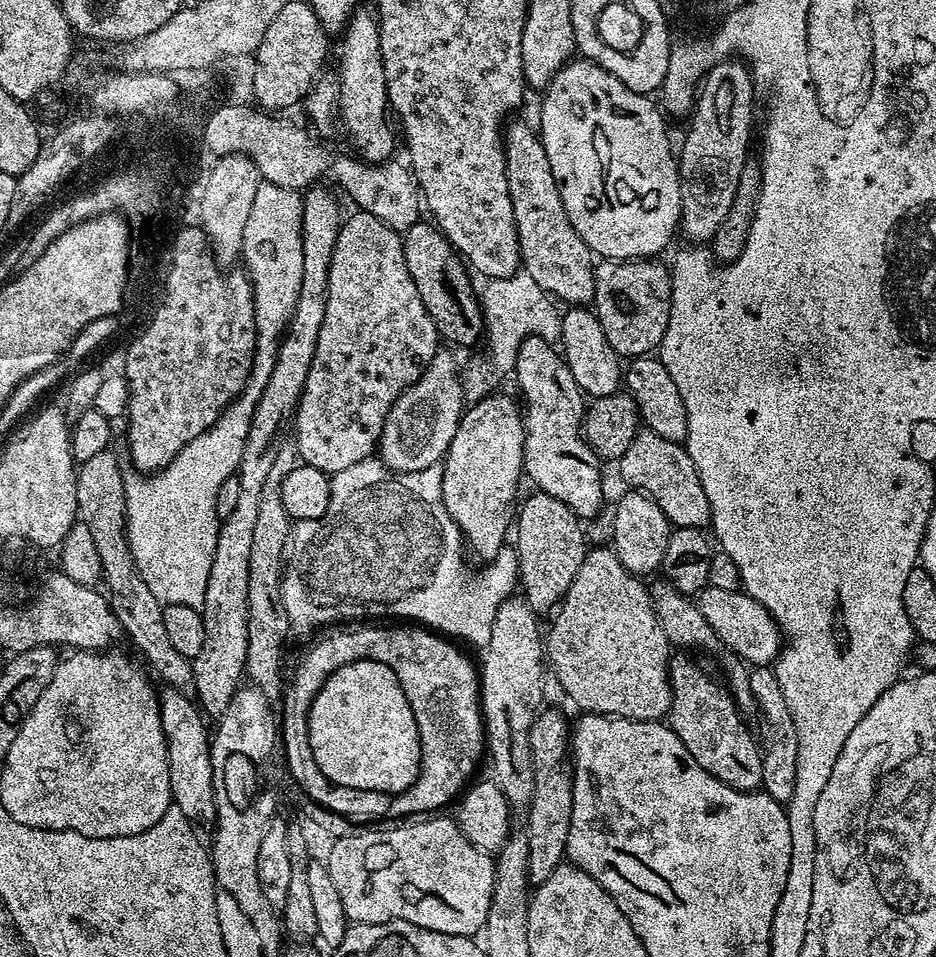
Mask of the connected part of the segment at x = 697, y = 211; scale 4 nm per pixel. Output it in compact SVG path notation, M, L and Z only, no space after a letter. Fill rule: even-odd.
M739 59L716 64L701 83L690 116L690 128L678 152L680 170L679 229L691 243L706 244L733 206L738 181L748 166L746 158L754 120L756 83L751 69Z

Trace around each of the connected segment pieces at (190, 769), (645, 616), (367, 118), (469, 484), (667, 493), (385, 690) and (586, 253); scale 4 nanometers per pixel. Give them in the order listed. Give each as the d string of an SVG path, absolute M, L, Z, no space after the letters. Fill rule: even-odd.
M165 687L159 693L160 717L164 726L164 737L168 742L168 765L170 766L170 790L172 791L172 803L186 814L193 825L211 825L216 819L216 792L212 783L212 745L210 743L210 728L204 725L205 717L201 709L195 703L191 704L189 697L175 688Z
M589 547L584 553L584 561L570 586L570 590L564 595L554 615L551 617L552 629L546 632L546 660L550 665L551 675L558 678L565 697L573 700L584 714L595 714L598 716L615 716L621 720L654 720L663 721L668 715L668 708L672 705L672 681L668 678L668 665L670 663L670 645L666 634L662 634L662 626L654 614L654 606L649 589L644 588L645 581L641 577L634 576L622 566L622 562L616 557L611 547L592 548Z
M357 7L343 29L344 53L340 56L338 83L338 117L344 123L344 132L352 139L358 156L369 165L382 164L393 159L392 151L398 144L398 136L388 125L390 105L384 73L384 55L380 45L380 22L371 7Z
M499 394L485 396L484 399L475 401L467 409L464 419L450 442L448 453L442 461L444 505L450 516L454 518L454 522L459 526L467 547L471 551L473 548L484 559L484 562L496 559L500 549L505 547L504 535L507 532L509 535L514 524L514 509L518 504L516 487L520 484L520 476L522 480L524 434L526 431L526 420L522 415L521 405L517 404L510 397L499 396Z
M640 430L632 439L630 450L622 454L618 468L628 483L627 487L649 496L662 510L662 514L666 514L669 524L676 528L701 530L711 525L710 502L706 498L706 490L702 490L698 470L688 456L687 447L670 442L653 432Z
M354 661L329 676L307 714L307 735L318 770L332 784L399 794L419 776L421 752L414 710L395 670L380 661Z
M509 123L504 136L504 157L508 162L508 185L514 206L514 218L520 242L520 262L522 271L530 274L538 286L557 301L565 300L568 306L588 306L596 298L596 264L594 253L586 246L586 242L574 230L570 218L566 214L566 206L562 206L560 187L554 178L554 170L550 170L550 158L546 158L544 143L540 140L537 129L528 124Z

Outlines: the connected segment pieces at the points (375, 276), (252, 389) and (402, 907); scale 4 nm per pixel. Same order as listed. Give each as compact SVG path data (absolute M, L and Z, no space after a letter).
M370 211L353 213L340 227L339 242L328 271L326 314L322 318L314 362L294 414L299 459L329 474L367 460L377 451L396 399L424 375L438 351L436 343L442 340L422 302L422 294L418 294L418 286L414 286L414 278L410 278L410 270L406 270L401 233L374 218Z
M265 183L262 191L254 194L250 218L246 218L246 234L242 234L242 264L245 264L246 275L252 281L256 319L256 354L252 359L250 383L235 402L228 405L228 409L206 431L198 434L198 438L191 440L165 468L149 476L125 475L124 518L128 525L128 545L142 582L150 586L150 594L165 606L173 604L201 609L204 605L221 526L216 515L218 490L222 490L226 478L237 475L254 410L262 398L266 382L270 382L286 325L295 314L300 297L305 207L299 191Z
M444 814L419 822L404 822L399 826L401 828L384 828L381 832L360 830L353 836L342 837L334 842L334 850L331 851L327 865L349 921L357 924L385 924L391 920L405 920L414 926L442 934L475 937L484 927L496 885L493 857L481 848L476 848L464 836L459 823L455 819L447 820Z

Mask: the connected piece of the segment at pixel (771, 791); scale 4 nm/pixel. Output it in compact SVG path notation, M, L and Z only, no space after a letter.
M768 666L755 667L750 673L750 690L754 694L758 712L762 714L764 722L764 732L766 734L764 740L762 738L761 756L763 758L763 782L761 784L762 790L768 796L774 798L776 801L786 804L790 802L795 788L795 777L797 774L798 762L798 738L797 731L794 729L793 716L789 712L789 707L786 706L786 700L782 695L782 688L778 683L778 678L775 671Z

